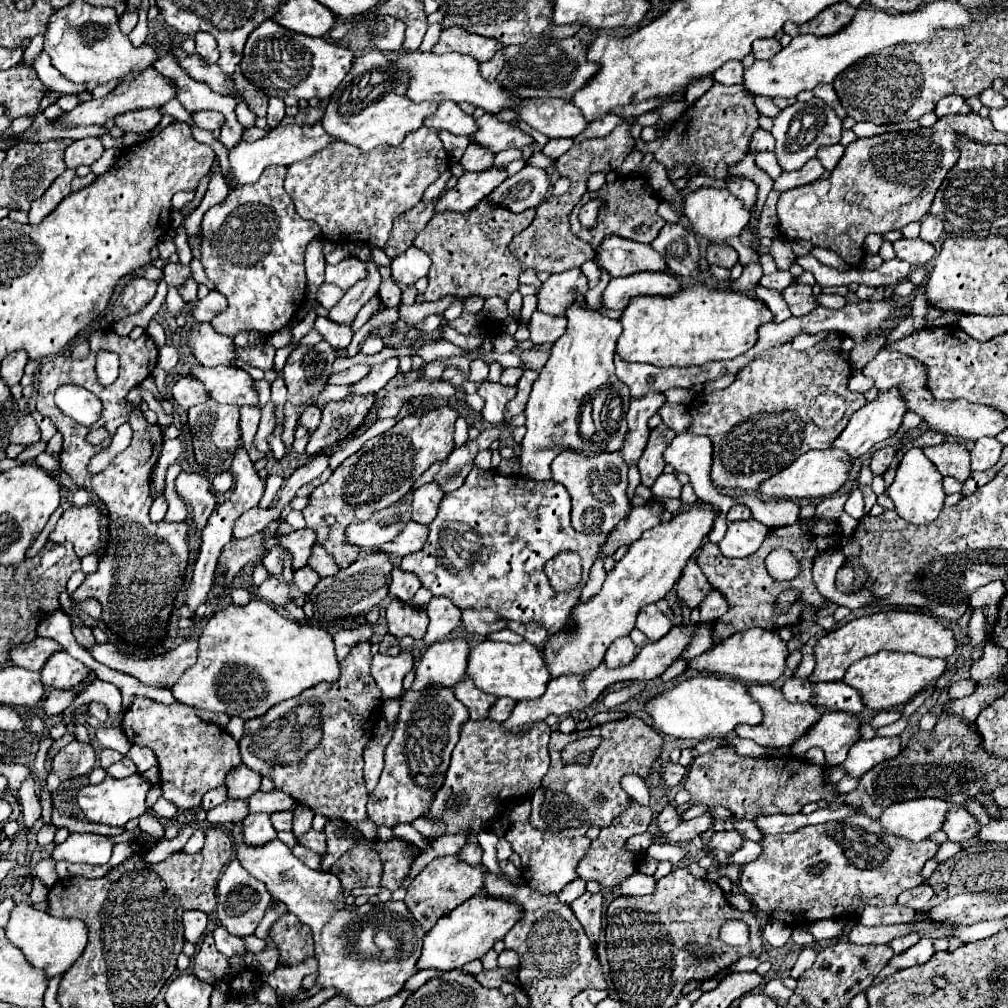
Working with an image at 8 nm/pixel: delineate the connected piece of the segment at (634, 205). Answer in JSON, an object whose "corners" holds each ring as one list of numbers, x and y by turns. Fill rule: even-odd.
{"corners":[[634,174,634,176,628,176,628,180,622,178,622,180,616,180,616,182,610,182,610,184,606,182,598,192,586,192,582,196,580,204,576,204,576,208,570,214,570,226,572,226,572,232,578,238,588,240,594,248,598,248,598,244,604,240,604,236,610,236,610,234,650,244,658,236,660,228,666,224,656,214,656,208,658,208,656,192,650,188,650,184,648,184,648,180,644,176],[596,196,604,196,604,200,608,200,608,208,604,208,604,212,600,212,600,224,596,224,596,228,584,228,580,224,580,220,578,220,578,210,584,206,584,202,594,200]]}

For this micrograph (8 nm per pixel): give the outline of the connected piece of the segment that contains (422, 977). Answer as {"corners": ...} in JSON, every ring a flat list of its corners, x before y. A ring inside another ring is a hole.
{"corners":[[426,969,419,970,416,974,414,974,411,978,407,980,404,984,402,990,406,991,415,991,424,985,428,980,432,978,442,976,443,972,438,970]]}

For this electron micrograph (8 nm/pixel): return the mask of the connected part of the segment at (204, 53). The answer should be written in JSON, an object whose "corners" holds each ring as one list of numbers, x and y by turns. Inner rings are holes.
{"corners":[[200,32,194,36,196,40,196,54,204,60,204,62,216,62,218,60,218,48,216,48,216,40,212,34,206,34,206,32]]}

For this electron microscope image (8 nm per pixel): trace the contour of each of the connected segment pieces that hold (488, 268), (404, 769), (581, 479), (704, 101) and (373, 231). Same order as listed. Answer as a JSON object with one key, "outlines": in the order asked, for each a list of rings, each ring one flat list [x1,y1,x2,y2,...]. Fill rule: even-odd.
{"outlines":[[[484,198,476,208,466,214,442,212,436,214,424,228,416,234,414,246,424,250,432,258,432,268,428,272,428,288,424,294,418,294,416,300,440,300,448,294,462,298,478,296,498,296,508,300,518,288,520,268,516,258,508,252,508,242,528,228,534,220,534,208,528,208,520,214,508,212,508,208,498,208,488,198]],[[424,688,424,692,408,690,400,696,400,712,394,724,394,736,386,746,386,764,376,790,368,800,368,816,376,824,394,826,398,822,412,822,428,812,430,800,444,782,444,772,450,764,450,754,458,742,460,728,470,720,468,708,460,704,452,688],[442,710,442,754,440,758,426,758,420,740,424,738,418,722,428,718,432,712]],[[564,450,554,458,550,470,552,470,552,480,564,484,572,496,572,526,578,532,608,534,632,508,626,496,628,466,618,452,612,454,602,452,596,456,586,456,582,452]],[[716,82,700,100,696,100,696,104,688,106,688,110,672,124,666,136,660,136,652,142,638,138,634,150,642,154,654,154,654,160,670,166,670,170,678,164,684,164,686,168,696,164,700,166,702,176,724,180,730,166,734,166,748,154,748,144,752,142,752,134,756,128,758,110,754,106,754,98,744,92,744,86,726,86]],[[422,128,410,132,400,146,378,146,370,152,360,152,358,148,334,140,334,144,328,144,328,148,316,152,310,158,304,158,292,166,288,166,288,174,284,180,284,188,290,194,296,212,316,222,322,228,322,236,334,244,368,244,376,248,386,248,388,236,392,230,392,222,396,216,404,214,406,210,412,210,420,200,424,190,450,166,448,154,438,138,438,130,434,128]]]}

